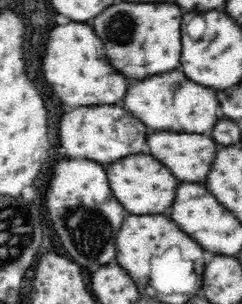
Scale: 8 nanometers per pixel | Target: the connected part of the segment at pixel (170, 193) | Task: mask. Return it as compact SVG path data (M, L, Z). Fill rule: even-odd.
M144 153L130 155L126 159L110 163L106 171L110 175L110 185L116 199L126 207L128 213L134 213L134 215L164 213L174 203L180 181L172 175L172 171L164 163L160 163L152 155L144 155Z

